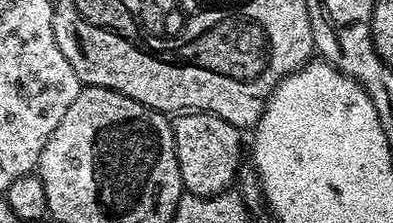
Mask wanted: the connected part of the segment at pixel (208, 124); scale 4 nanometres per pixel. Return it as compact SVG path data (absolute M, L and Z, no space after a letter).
M185 111L171 120L174 133L174 145L178 157L178 169L182 173L182 181L187 194L209 199L215 195L225 194L228 187L237 182L242 170L240 164L241 128L230 125L209 111Z

